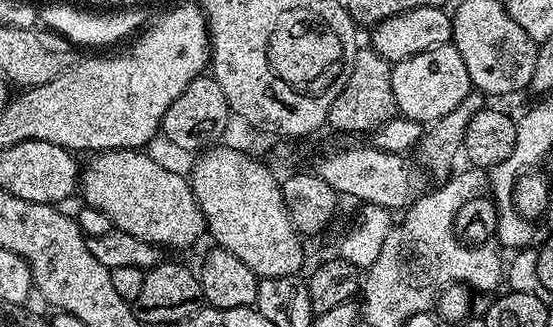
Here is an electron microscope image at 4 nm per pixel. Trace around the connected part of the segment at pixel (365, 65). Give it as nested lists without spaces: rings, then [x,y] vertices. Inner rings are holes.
[[[371,47],[358,48],[357,66],[353,68],[351,79],[345,90],[339,95],[339,99],[335,99],[335,103],[331,103],[328,128],[330,130],[338,129],[341,133],[373,135],[388,121],[398,116],[395,91],[391,91],[392,70],[393,65]]]

